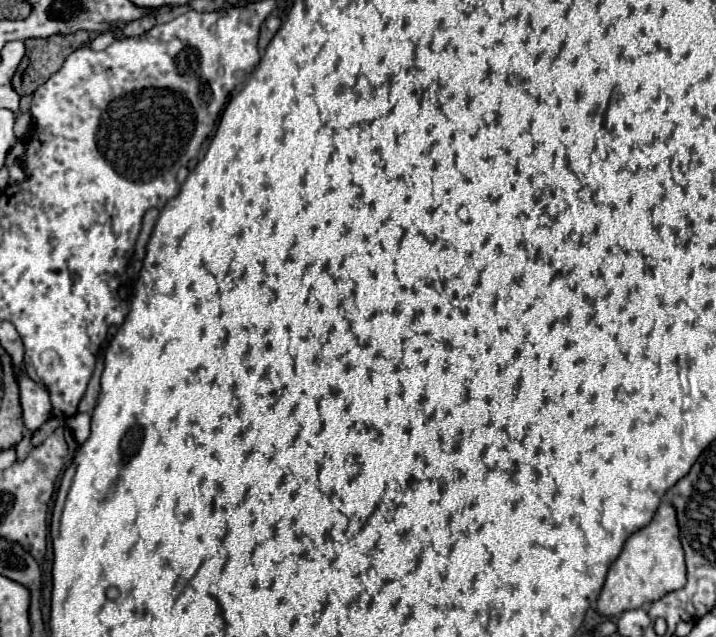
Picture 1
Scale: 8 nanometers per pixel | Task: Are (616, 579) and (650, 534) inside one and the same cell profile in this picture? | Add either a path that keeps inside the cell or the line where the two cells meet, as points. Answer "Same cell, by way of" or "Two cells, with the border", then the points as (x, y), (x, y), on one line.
Same cell, by way of (621, 566)

